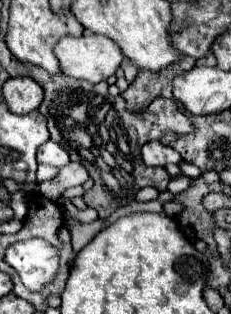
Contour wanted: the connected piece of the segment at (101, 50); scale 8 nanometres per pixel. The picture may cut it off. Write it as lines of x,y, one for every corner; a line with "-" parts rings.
86,32
80,38
66,36
54,46
64,76
88,82
108,80
122,62
122,52
108,36

